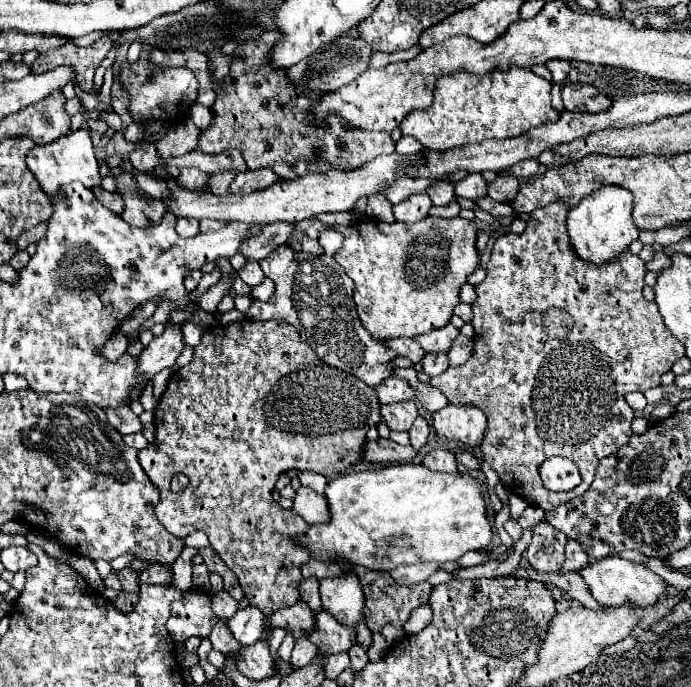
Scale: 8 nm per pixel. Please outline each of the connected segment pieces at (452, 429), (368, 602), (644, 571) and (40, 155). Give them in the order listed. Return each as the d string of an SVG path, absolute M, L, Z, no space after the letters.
M448 404L434 414L432 426L440 440L474 448L482 444L486 418L476 408L458 408L456 404Z
M356 566L352 570L360 578L360 584L362 584L365 598L364 616L366 616L366 624L370 630L382 630L386 624L402 628L404 622L408 622L410 612L414 608L426 604L426 600L430 598L430 592L432 592L430 582L422 582L422 584L414 584L414 586L402 586L402 584L394 582L394 578L388 572L374 572L374 570L356 568Z
M608 556L608 558L592 562L590 566L584 568L582 578L588 584L590 594L604 608L622 606L626 602L630 602L630 604L634 604L638 608L648 608L648 606L654 606L660 598L666 596L666 582L658 574L654 574L648 568L644 568L642 564L636 564L636 562L630 562L630 560L622 560L618 556Z
M76 130L74 134L58 138L46 146L36 146L34 150L28 152L26 162L28 162L30 172L36 176L38 184L42 186L42 190L52 196L60 196L62 194L60 188L64 184L70 184L76 180L80 180L90 190L100 186L100 182L102 182L102 178L98 174L98 160L94 156L94 148L92 148L88 130Z

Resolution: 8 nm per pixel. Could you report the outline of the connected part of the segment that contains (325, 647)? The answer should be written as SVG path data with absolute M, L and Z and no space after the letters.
M328 612L316 614L316 630L308 636L320 650L320 654L348 652L356 642L356 630L338 624Z

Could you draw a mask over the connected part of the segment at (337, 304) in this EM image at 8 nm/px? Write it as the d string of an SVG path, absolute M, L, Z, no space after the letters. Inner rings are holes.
M282 244L272 250L260 266L266 278L276 284L276 292L268 302L252 302L246 312L248 320L276 318L290 322L300 332L300 338L318 352L322 362L358 376L368 386L378 386L394 374L396 366L392 366L392 360L396 358L396 352L368 336L362 328L354 308L354 282L330 254L310 256Z

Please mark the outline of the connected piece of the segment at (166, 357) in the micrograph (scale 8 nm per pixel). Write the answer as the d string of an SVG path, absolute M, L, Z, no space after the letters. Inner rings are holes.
M166 324L166 330L162 336L154 338L138 356L138 366L136 366L136 388L132 390L132 394L128 396L126 404L140 400L140 394L144 392L144 386L148 380L152 380L154 374L158 374L164 368L170 368L176 358L180 356L182 348L186 344L182 342L182 334L180 334L180 326L174 324Z

